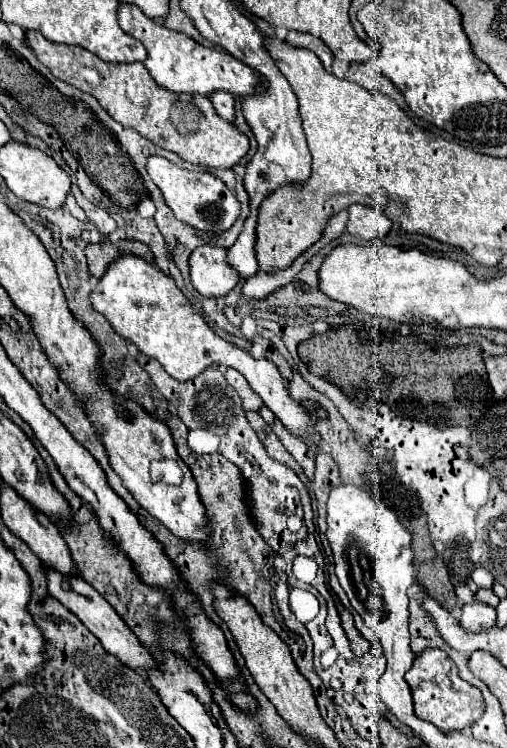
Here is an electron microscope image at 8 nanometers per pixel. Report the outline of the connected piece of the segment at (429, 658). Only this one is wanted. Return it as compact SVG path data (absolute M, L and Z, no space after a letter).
M426 648L414 658L412 668L406 672L406 682L412 690L414 712L418 718L424 718L438 726L442 732L462 730L472 726L484 714L484 698L480 690L458 676L458 668L450 658L438 648Z

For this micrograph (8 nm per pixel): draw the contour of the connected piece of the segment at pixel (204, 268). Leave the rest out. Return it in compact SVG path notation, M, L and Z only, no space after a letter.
M198 246L190 256L190 276L194 288L208 298L226 296L240 280L228 264L228 252L220 246Z

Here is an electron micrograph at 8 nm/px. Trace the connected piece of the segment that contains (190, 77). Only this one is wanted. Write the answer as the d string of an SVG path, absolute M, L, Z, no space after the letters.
M120 4L118 22L126 34L138 38L146 46L148 58L144 60L144 66L148 68L148 72L152 74L152 78L156 80L158 86L172 90L172 92L196 92L196 94L204 94L204 96L214 90L226 90L234 96L246 96L246 94L258 92L260 80L258 80L256 72L250 70L246 64L242 64L240 60L236 60L234 56L230 56L226 52L206 48L182 32L168 30L160 22L146 18L146 14L142 14L142 10L138 10L138 6Z

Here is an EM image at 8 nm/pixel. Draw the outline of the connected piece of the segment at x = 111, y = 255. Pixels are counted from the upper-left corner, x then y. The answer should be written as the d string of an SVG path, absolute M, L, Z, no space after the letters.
M122 240L122 242L118 242L118 244L112 244L112 242L90 244L90 246L86 246L86 258L88 258L90 274L96 276L96 278L102 278L102 276L106 274L108 266L110 266L116 258L126 256L126 254L142 256L146 262L154 262L154 254L152 254L148 248L136 252L136 250L134 250L134 242L130 242L130 240Z

